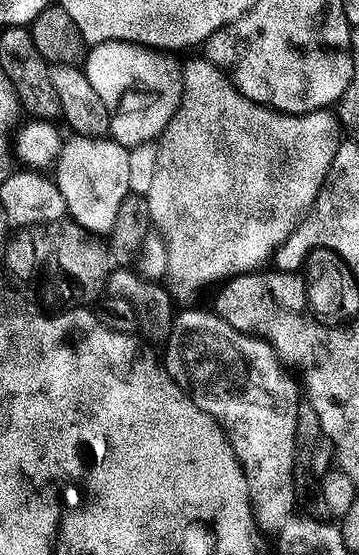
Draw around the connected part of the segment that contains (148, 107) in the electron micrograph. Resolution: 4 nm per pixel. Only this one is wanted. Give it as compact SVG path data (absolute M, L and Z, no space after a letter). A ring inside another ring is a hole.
M98 42L85 53L82 59L82 69L86 76L86 80L90 80L90 84L94 87L94 92L98 92L102 104L106 104L108 115L112 118L111 137L115 139L115 141L122 143L123 146L131 148L133 146L141 146L144 142L155 143L170 124L170 120L174 116L174 112L182 100L182 66L179 61L176 63L172 58L175 57L173 57L171 53L161 52L155 48L146 46L139 46L136 42Z

